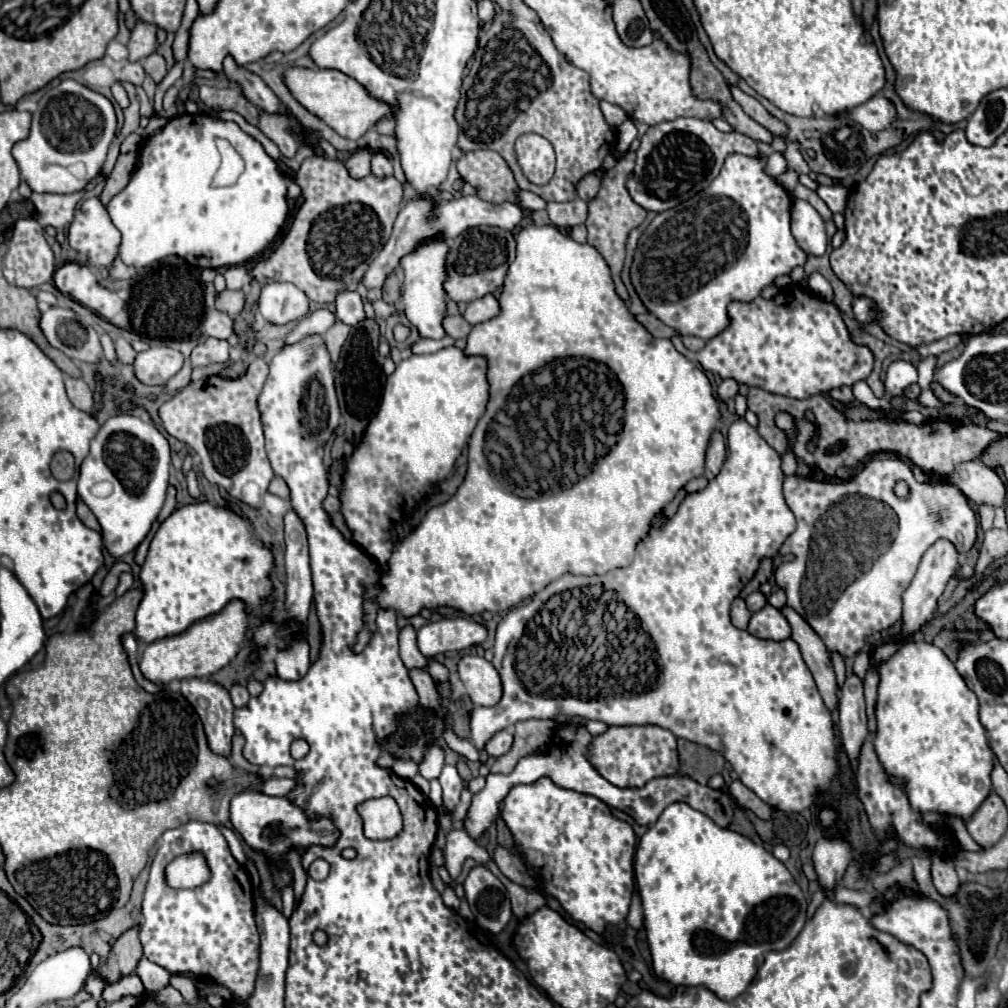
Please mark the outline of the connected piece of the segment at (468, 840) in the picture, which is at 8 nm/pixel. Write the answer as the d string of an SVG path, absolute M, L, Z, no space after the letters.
M452 829L446 835L446 869L452 879L456 879L462 871L464 859L476 859L478 863L486 863L490 857L486 847L476 845L476 841L464 829Z

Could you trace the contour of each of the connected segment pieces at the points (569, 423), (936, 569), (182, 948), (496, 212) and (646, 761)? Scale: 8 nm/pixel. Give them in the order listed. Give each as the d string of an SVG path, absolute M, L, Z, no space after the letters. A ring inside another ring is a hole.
M538 225L522 227L522 229L518 231L518 235L516 235L516 259L514 259L514 263L512 263L510 269L508 269L508 275L506 275L506 281L504 281L504 287L502 287L502 293L500 293L498 301L500 301L502 313L500 313L498 317L490 319L490 321L484 321L484 323L474 325L472 333L468 335L466 349L464 349L464 353L468 353L468 355L482 355L482 357L488 359L488 381L490 381L490 403L488 403L486 413L484 413L482 419L478 421L478 425L476 425L476 429L474 429L474 433L472 433L472 437L470 437L470 441L468 441L468 473L466 473L466 479L464 479L464 483L460 485L458 493L456 493L450 501L446 501L444 505L432 507L432 509L426 513L426 517L420 521L420 525L418 525L406 539L402 539L402 541L400 541L400 547L392 553L392 557L390 557L390 561L388 561L388 567L390 567L390 569L388 569L388 573L382 575L382 581L380 581L382 587L380 587L380 589L370 589L370 591L366 593L366 607L364 607L364 609L366 609L366 617L364 617L366 627L360 631L358 641L356 641L356 645L354 645L354 651L360 651L360 649L366 647L366 643L368 643L368 639L370 639L370 633L374 631L374 617L376 617L376 611L378 611L378 609L388 609L388 607L392 607L392 609L396 609L398 613L402 613L402 615L406 615L406 617L420 613L422 607L434 609L434 607L440 607L440 605L448 605L448 607L460 609L460 611L464 611L466 615L478 615L478 613L484 613L484 611L496 613L496 611L512 609L514 605L518 605L518 603L522 603L526 597L532 597L534 593L542 591L550 581L556 581L558 577L562 577L562 575L566 575L566 573L572 573L572 575L604 575L604 573L608 573L608 571L612 571L612 569L619 568L619 573L622 575L622 567L630 567L630 569L634 569L634 571L642 571L642 567L634 566L634 562L638 559L637 545L638 541L642 541L642 537L646 537L646 533L648 533L648 529L650 529L652 517L654 517L656 513L660 513L660 511L674 499L674 495L678 493L680 487L684 487L690 479L704 475L704 461L706 461L706 449L708 449L710 437L712 437L712 435L720 429L720 425L722 425L722 415L720 415L718 401L714 399L712 385L710 385L706 373L704 373L696 363L688 361L682 353L678 353L678 351L674 349L674 345L672 345L670 339L656 339L656 337L652 337L652 335L632 317L632 313L628 311L628 307L624 305L624 301L616 295L616 289L614 289L614 283L612 283L610 269L608 269L606 261L602 261L602 255L600 255L592 245L576 243L576 241L572 241L572 237L562 235L556 227L550 227L550 225L544 225L544 227L538 227Z
M938 539L922 557L920 561L920 567L910 583L910 587L904 591L902 595L902 601L904 601L904 613L902 613L902 621L904 621L904 627L902 631L906 635L918 631L928 619L932 619L932 613L936 609L936 601L938 597L942 595L946 583L950 581L950 577L954 575L954 571L958 569L958 561L960 561L960 553L958 549L954 547L954 543L950 543L948 539Z
M188 821L176 829L168 829L162 835L162 845L152 861L150 877L146 883L142 899L142 923L138 929L140 943L144 947L144 957L166 967L170 973L196 973L202 979L212 979L216 983L226 983L226 987L240 999L246 1001L254 991L254 979L258 973L258 931L254 921L254 887L244 867L232 857L222 831L212 823ZM184 853L202 853L206 863L212 865L212 877L208 883L194 889L172 889L164 881L164 867Z
M460 197L460 199L454 199L454 201L440 201L438 209L434 209L432 203L428 203L428 201L420 201L420 199L406 201L404 209L396 217L394 231L392 231L388 243L382 247L380 255L370 263L370 267L364 273L364 279L362 279L360 285L364 289L382 287L384 279L398 269L400 257L414 251L420 241L430 239L432 235L436 235L440 231L444 233L446 239L458 237L462 231L466 231L470 227L478 227L478 225L492 225L492 227L500 227L500 229L506 229L506 231L514 231L522 223L522 219L524 219L524 211L516 203L510 203L510 201L494 205L494 203L482 201L480 197Z
M658 725L642 727L608 727L604 735L590 743L590 763L618 787L642 787L660 775L674 775L678 769L676 737Z

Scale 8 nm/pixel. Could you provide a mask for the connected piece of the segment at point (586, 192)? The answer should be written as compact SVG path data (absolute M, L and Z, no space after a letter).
M588 173L588 175L576 185L578 197L584 199L584 201L590 201L590 197L594 197L594 193L598 193L598 185L600 185L598 173Z

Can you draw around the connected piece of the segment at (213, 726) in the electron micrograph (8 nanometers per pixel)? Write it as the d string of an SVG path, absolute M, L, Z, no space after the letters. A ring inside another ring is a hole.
M182 679L180 693L194 705L200 715L210 749L218 755L230 755L230 741L234 735L232 711L234 705L230 701L230 693L226 687L210 681L210 679Z

